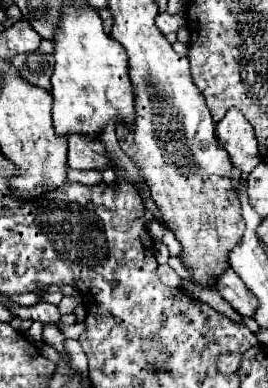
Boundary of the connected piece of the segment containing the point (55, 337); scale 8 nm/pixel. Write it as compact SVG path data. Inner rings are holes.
M46 324L46 326L44 326L44 334L42 334L42 338L44 338L46 344L54 346L58 352L64 354L64 346L62 346L64 336L62 336L62 332L58 330L58 326L54 326L54 324Z

